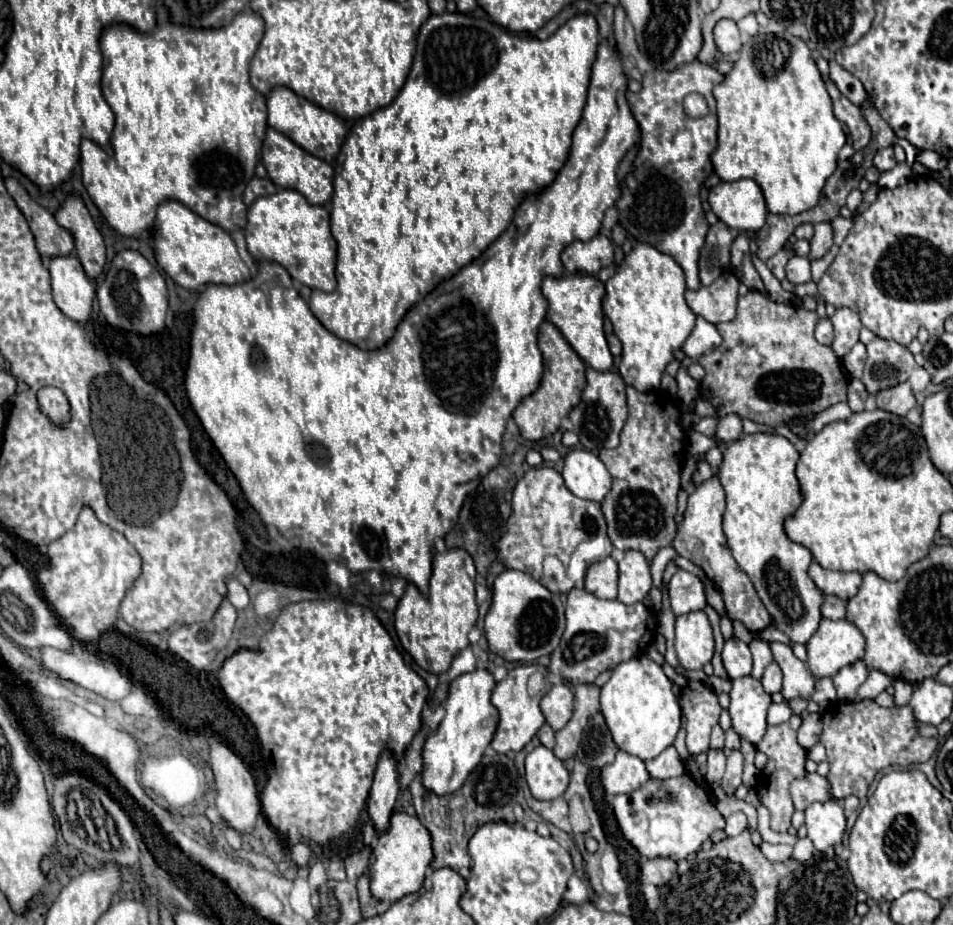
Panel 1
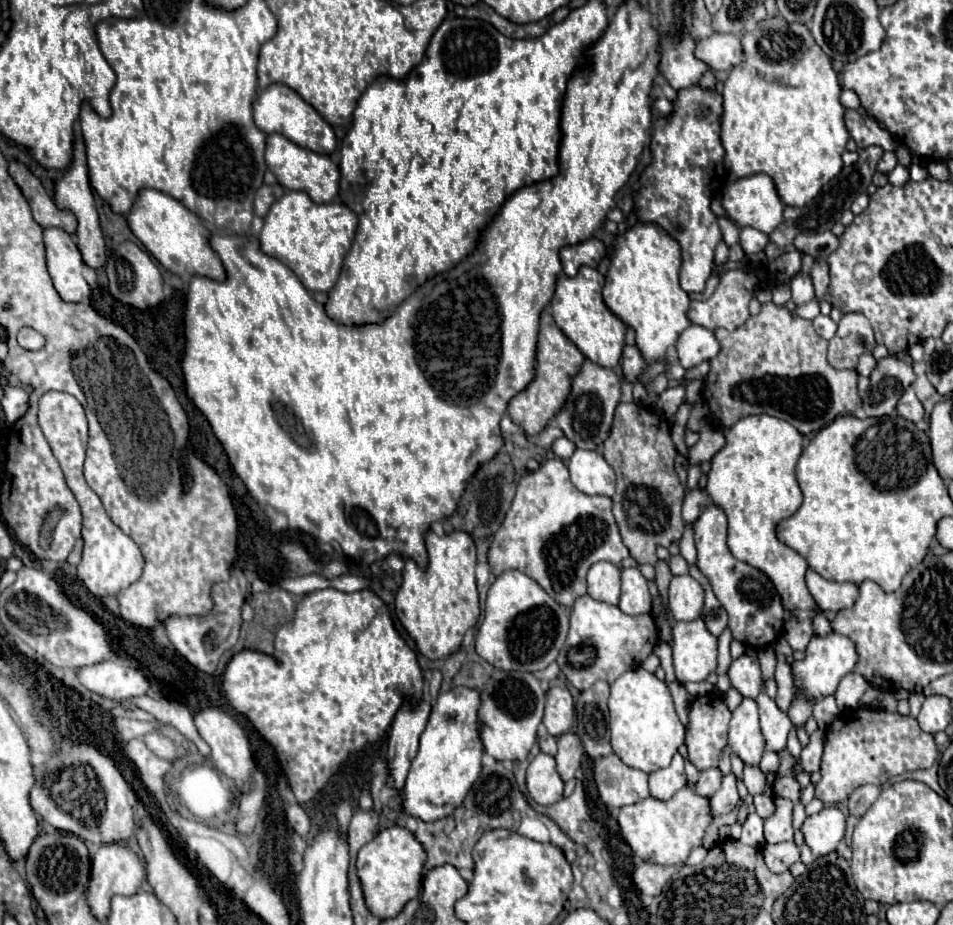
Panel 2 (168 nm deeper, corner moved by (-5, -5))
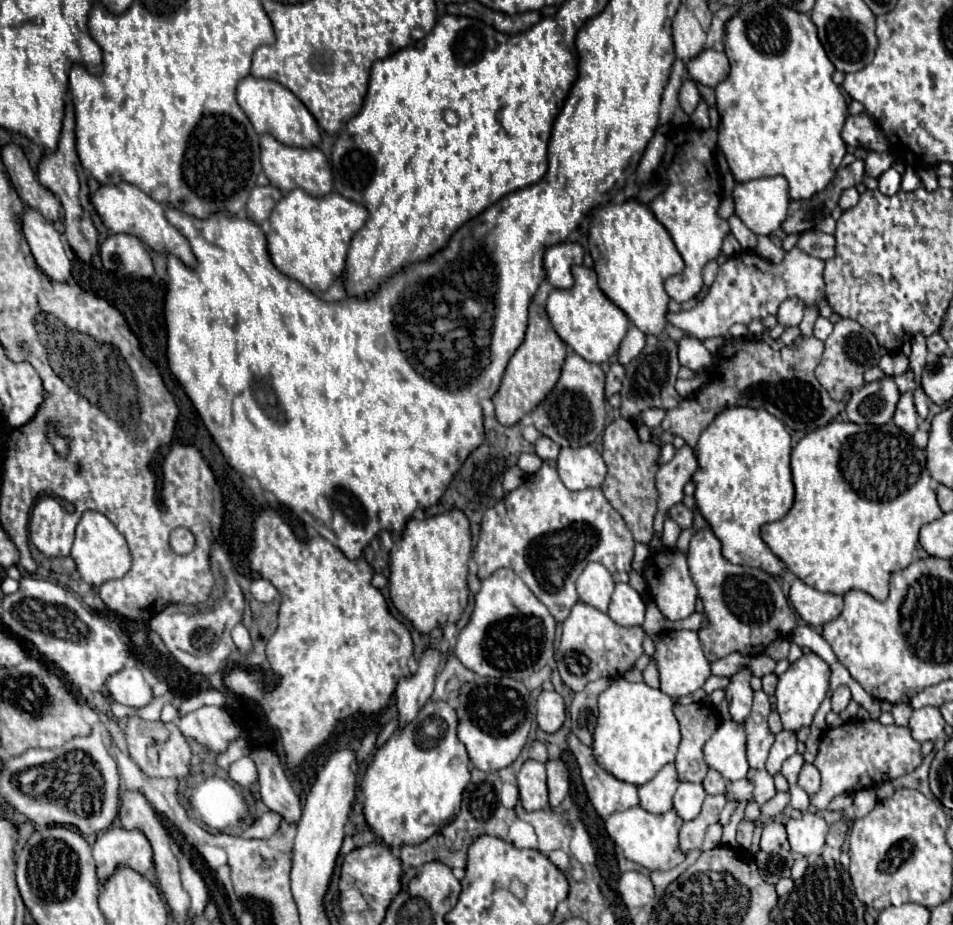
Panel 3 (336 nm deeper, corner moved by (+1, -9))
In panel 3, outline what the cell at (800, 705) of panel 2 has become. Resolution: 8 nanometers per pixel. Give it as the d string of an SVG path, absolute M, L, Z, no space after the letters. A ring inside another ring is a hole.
M782 730L780 734L776 734L774 746L772 746L770 756L768 756L768 760L766 760L766 770L768 770L772 776L776 776L776 774L780 772L780 766L782 766L782 762L784 762L788 756L796 754L796 744L798 744L798 740L796 740L796 734L794 734L794 732Z

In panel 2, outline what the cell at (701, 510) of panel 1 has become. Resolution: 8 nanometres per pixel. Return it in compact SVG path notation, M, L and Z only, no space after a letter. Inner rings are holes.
M710 504L692 524L694 528L694 540L696 540L696 566L700 572L710 580L712 590L724 610L728 612L728 628L732 630L734 640L744 642L752 648L764 648L770 646L782 632L782 624L788 618L788 612L782 608L780 596L776 594L772 582L762 574L760 570L736 560L732 552L728 550L726 536L728 536L728 518L726 512Z

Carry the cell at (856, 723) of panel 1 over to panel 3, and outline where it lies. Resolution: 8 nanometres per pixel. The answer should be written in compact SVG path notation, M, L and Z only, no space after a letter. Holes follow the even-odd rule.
M854 720L840 728L830 728L820 742L814 766L822 774L822 786L810 802L822 812L830 800L838 794L858 792L864 788L876 788L882 782L894 780L898 776L910 774L922 764L920 742L910 736L908 728L902 726L882 726L878 720Z

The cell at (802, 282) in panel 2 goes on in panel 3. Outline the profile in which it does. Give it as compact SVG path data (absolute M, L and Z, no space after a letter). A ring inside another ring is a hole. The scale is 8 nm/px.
M790 298L780 304L776 316L778 316L778 324L782 324L784 330L790 326L798 326L804 316L804 304L798 298Z

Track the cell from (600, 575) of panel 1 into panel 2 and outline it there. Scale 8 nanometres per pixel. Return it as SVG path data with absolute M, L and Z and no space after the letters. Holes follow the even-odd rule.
M596 562L588 570L588 594L594 600L618 604L620 598L620 568L612 562Z

